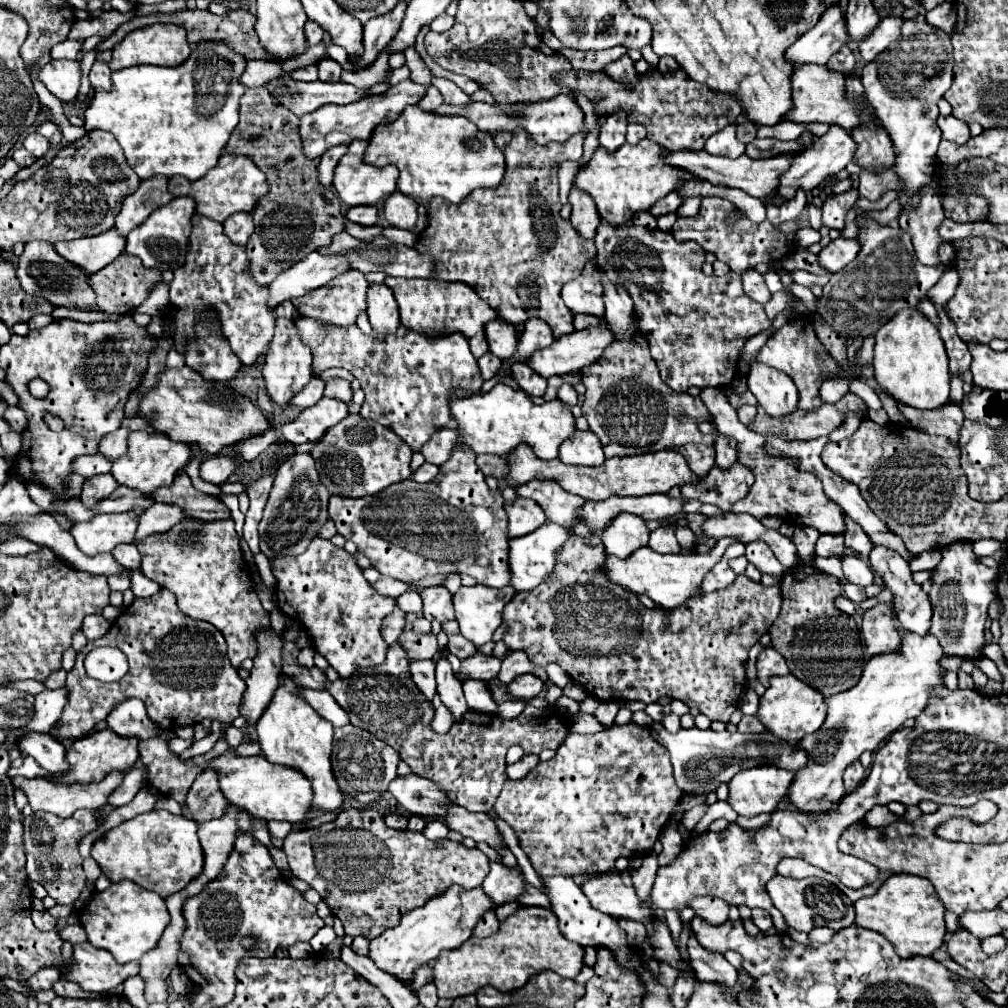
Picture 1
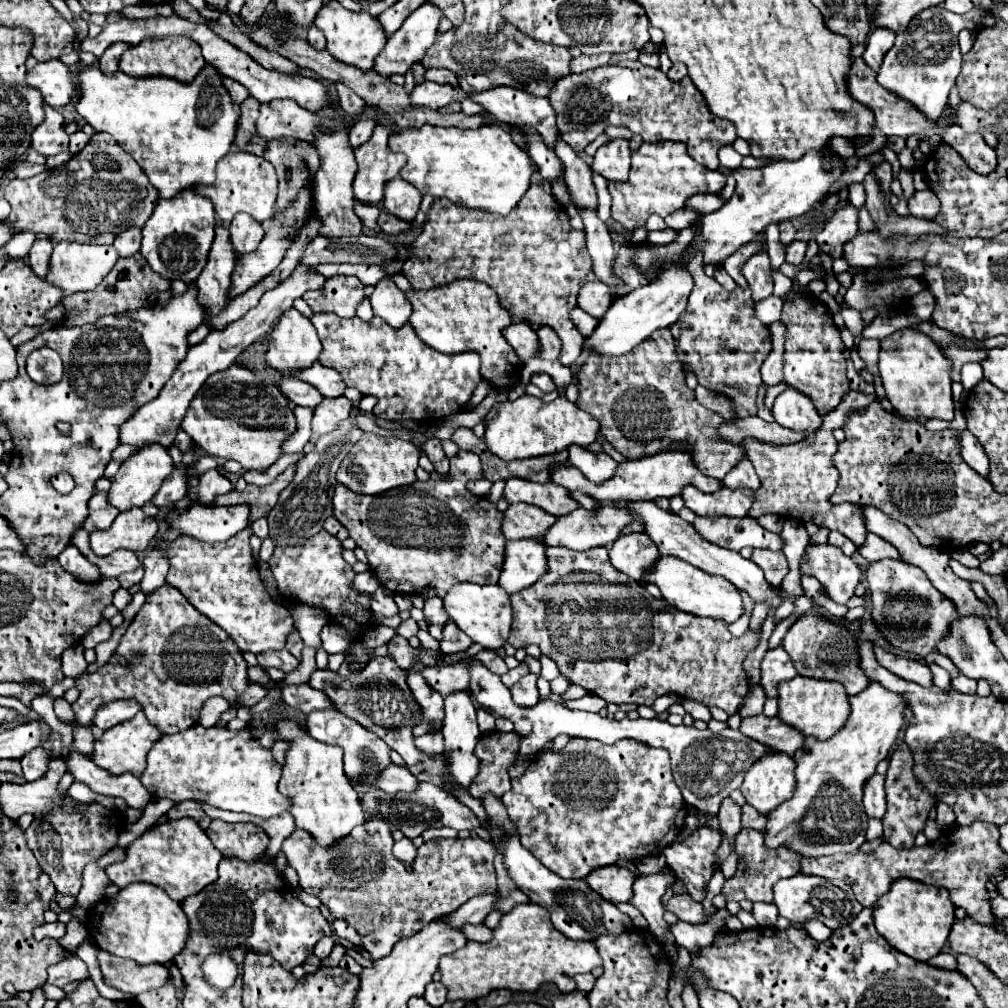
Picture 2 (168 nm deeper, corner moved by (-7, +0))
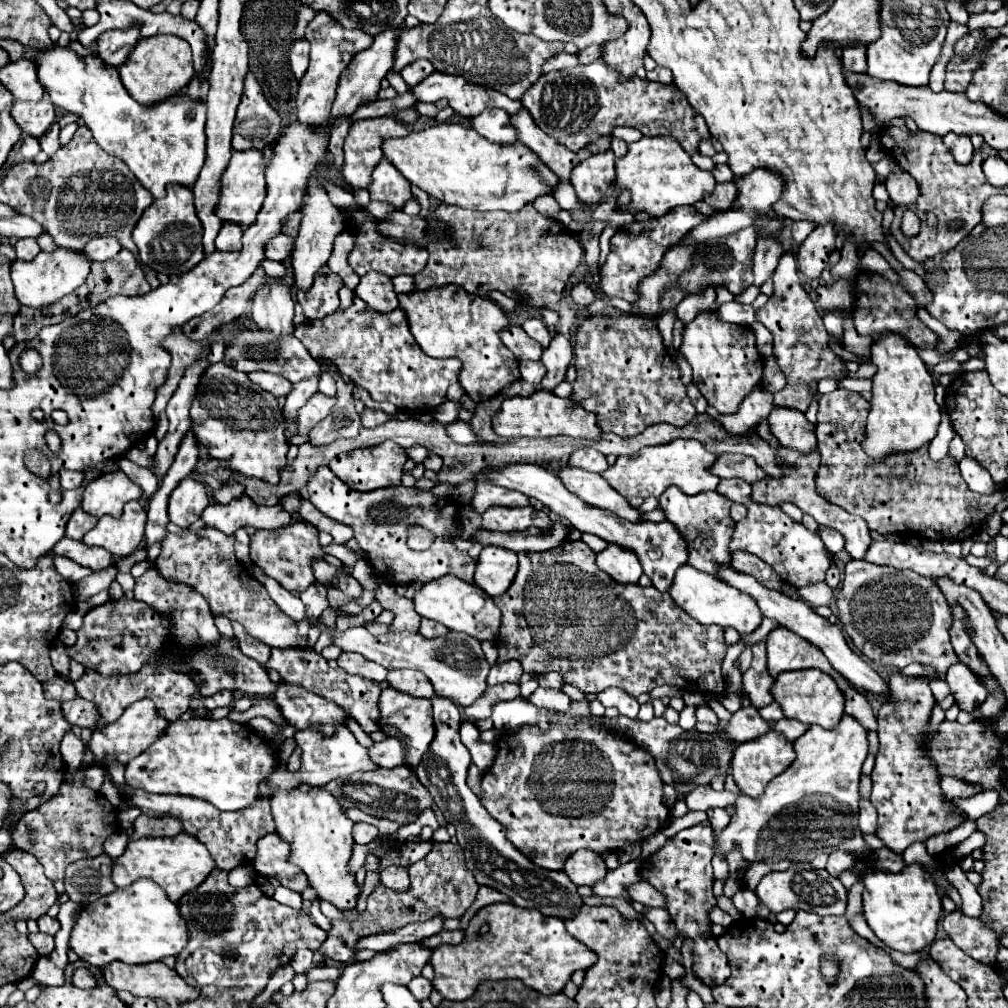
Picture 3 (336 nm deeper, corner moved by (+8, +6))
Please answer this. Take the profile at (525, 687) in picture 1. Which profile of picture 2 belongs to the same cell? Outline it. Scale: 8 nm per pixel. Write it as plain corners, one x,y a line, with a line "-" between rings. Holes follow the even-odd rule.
528,673
526,677
522,677
518,683
514,683
510,687
510,693
512,693
512,701
520,707
534,707
538,701
540,701
540,693
538,693
538,687
536,687
536,675

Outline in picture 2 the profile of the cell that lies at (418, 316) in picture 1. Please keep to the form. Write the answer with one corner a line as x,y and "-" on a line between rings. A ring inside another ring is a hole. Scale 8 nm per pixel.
460,279
448,285
428,289
428,291
406,291
406,297
412,303
410,325
416,335
440,353
462,353
462,351
478,351
482,357
482,377
494,389
510,389
520,381
518,369
522,369
520,359
512,353
512,347
504,341
502,329
512,323
512,317
500,309
496,291
480,281

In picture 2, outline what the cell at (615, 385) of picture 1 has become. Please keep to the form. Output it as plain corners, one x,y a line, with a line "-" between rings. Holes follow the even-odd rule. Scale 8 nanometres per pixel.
668,329
656,331
648,337
648,341
642,341
624,357
612,361
588,357
578,373
578,379
578,407
600,423
600,433
626,459
670,451
676,443
688,443
694,447
690,455
700,473
724,479
728,469
744,457
744,451
738,445
716,437
724,419
702,407
696,401
694,391
686,385
682,365
676,359
676,345

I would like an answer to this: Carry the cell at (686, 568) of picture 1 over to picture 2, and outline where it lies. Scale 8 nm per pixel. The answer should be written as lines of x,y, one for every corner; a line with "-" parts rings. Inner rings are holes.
668,555
658,557
658,561
646,571
644,583
654,583
660,589
662,597
678,611
686,611
686,613
700,615
700,617
724,619
728,623
734,623
744,613
742,599
740,599
736,587
728,579
704,573
704,571
688,565
686,561
680,561
678,557
668,557

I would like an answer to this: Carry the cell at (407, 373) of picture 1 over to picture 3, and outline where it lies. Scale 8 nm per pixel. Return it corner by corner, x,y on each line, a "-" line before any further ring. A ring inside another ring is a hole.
355,297
355,303
349,309
339,309
325,319
299,325
295,329
297,339
305,343
313,357
333,361
347,379
367,389
375,401
389,401
401,411
431,411
441,405
447,399
447,387
457,383
461,361
425,355
411,337
403,309
397,307
391,313
379,313
361,303
363,301
-
399,317
401,323
397,323

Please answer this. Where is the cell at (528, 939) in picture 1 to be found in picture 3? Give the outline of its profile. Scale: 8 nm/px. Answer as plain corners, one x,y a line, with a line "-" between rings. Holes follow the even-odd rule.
493,903
475,913
459,945
441,945
431,953
435,969
433,987
449,1001
469,999
481,981
521,979
543,995
561,993
571,975
597,963
597,955
567,933
557,917
541,915
535,909
521,909
513,903

